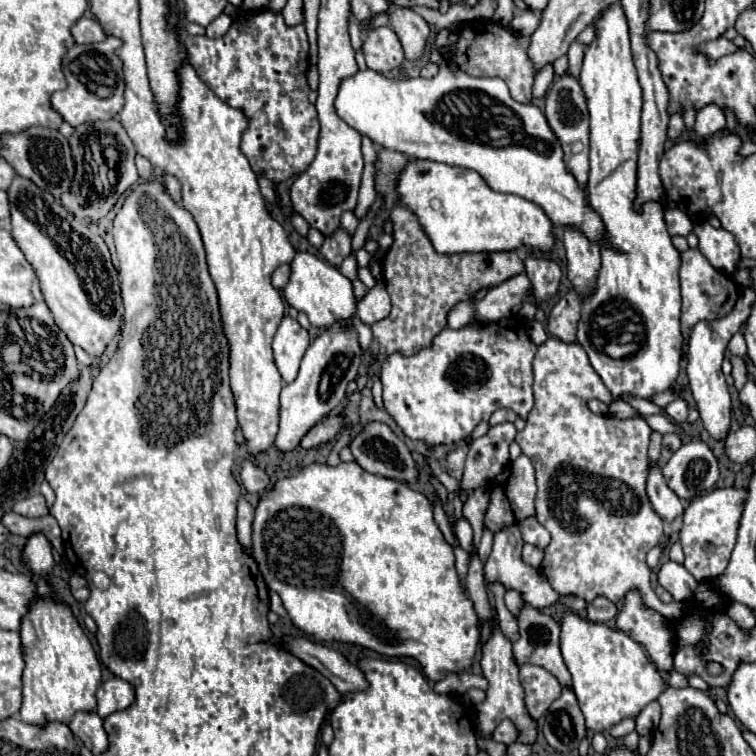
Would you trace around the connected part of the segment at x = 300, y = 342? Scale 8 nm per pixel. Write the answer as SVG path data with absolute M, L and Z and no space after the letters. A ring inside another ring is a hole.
M284 317L276 335L274 335L274 361L286 383L292 383L298 375L300 361L310 345L308 331L292 317Z

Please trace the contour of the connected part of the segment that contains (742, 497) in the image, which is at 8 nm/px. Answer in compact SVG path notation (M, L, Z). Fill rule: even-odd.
M736 487L714 489L708 495L702 495L690 501L688 509L684 511L680 543L686 555L684 567L694 575L696 581L712 583L718 575L724 573L724 567L728 565L730 553L736 543L736 533L738 533L744 501L746 501L746 491L736 489Z

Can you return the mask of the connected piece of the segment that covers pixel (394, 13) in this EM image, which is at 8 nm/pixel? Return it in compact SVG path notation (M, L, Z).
M396 3L388 5L390 25L396 31L406 59L418 59L426 49L426 39L430 35L428 23L410 7L400 7Z

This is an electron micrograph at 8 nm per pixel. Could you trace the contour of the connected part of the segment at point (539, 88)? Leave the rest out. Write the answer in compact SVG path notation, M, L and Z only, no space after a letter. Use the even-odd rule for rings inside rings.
M546 65L546 67L536 75L536 79L534 79L534 89L532 89L534 99L544 97L544 93L546 93L546 89L550 87L552 79L554 79L554 71L552 71L550 65Z

